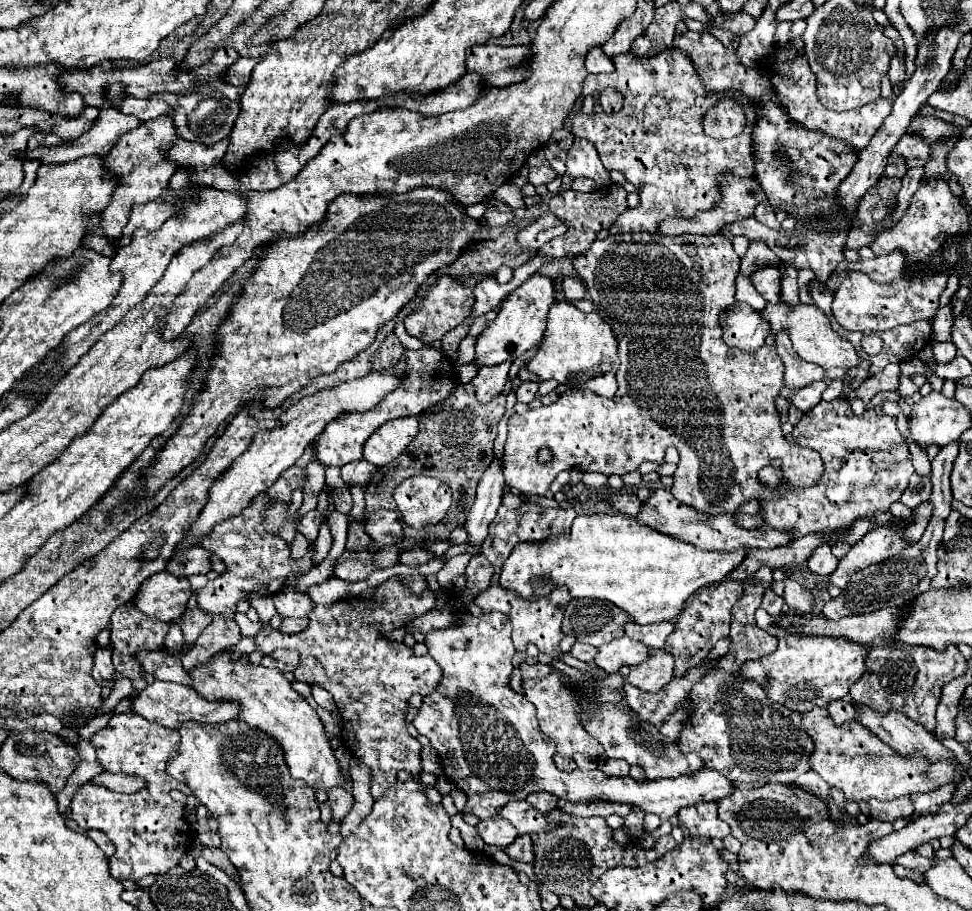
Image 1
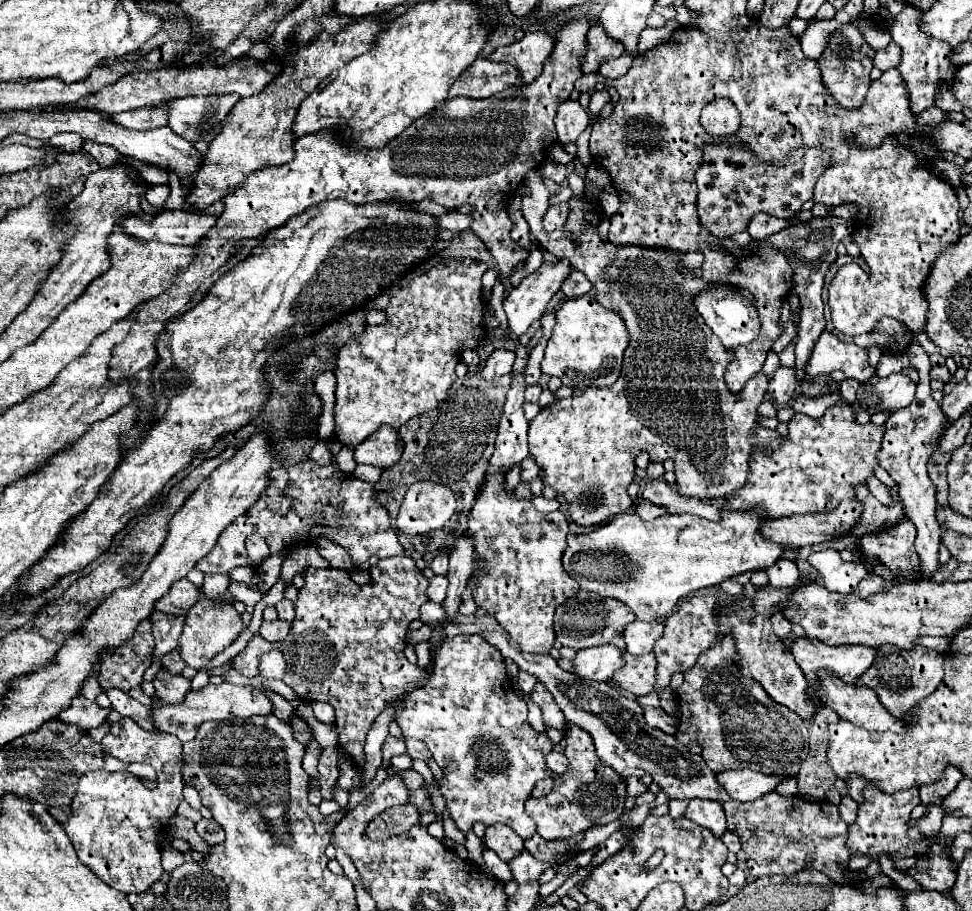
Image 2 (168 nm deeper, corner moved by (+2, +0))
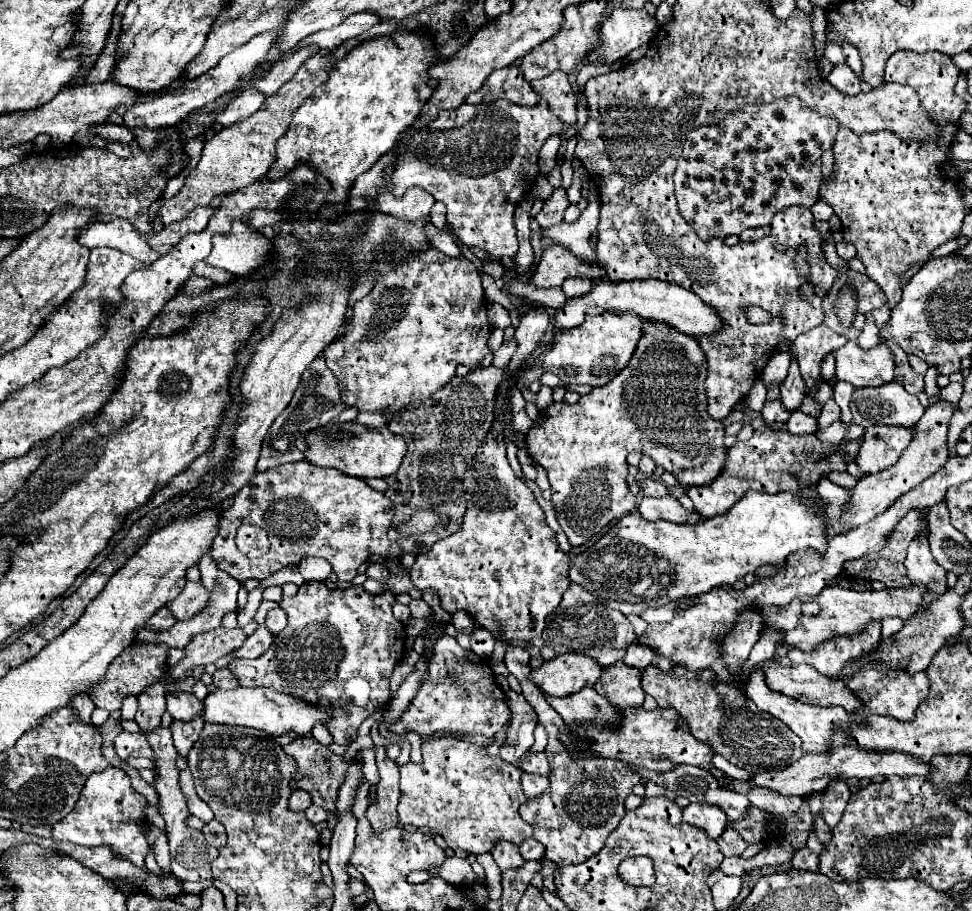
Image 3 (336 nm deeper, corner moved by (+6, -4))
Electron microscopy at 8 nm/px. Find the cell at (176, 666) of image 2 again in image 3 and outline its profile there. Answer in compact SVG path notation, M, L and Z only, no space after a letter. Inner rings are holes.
M170 671L168 675L160 681L150 685L142 695L138 695L138 711L134 721L138 723L142 733L152 733L156 727L160 727L160 719L166 711L166 699L164 699L164 683L170 681Z

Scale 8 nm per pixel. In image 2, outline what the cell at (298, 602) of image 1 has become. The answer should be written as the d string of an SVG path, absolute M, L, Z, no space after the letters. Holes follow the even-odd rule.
M282 599L276 605L276 611L278 611L278 619L282 619L282 621L292 621L294 619L294 603L288 601L288 599Z

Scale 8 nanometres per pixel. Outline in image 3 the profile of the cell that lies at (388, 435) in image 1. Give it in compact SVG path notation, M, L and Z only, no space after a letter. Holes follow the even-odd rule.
M356 421L338 423L334 427L324 425L318 429L312 429L306 435L306 451L304 457L308 463L316 467L332 467L346 475L370 479L370 477L390 477L398 471L402 459L404 459L406 443L400 435L394 435L388 431L388 427L370 429L366 425L360 425Z

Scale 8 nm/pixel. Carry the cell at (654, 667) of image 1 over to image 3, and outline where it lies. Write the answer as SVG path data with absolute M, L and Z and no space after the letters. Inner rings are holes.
M598 679L594 689L616 707L640 707L644 701L640 679Z

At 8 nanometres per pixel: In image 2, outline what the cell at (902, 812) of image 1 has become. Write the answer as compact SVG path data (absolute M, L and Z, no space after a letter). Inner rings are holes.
M872 787L864 789L864 803L858 807L858 819L854 825L848 829L848 847L852 847L854 855L870 855L878 861L880 853L886 853L892 857L894 867L900 873L906 873L914 877L924 889L934 889L934 891L950 891L956 879L956 867L946 853L944 841L934 835L934 837L922 837L920 843L910 843L906 831L908 831L908 819L912 809L920 805L918 797L918 787L898 791L896 795L880 795L880 791L872 791Z

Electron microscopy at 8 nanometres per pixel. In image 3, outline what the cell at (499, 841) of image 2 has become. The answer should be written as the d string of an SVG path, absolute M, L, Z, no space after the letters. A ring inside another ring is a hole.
M498 843L492 851L492 857L502 871L504 869L520 869L524 865L518 845L514 845L514 843Z

